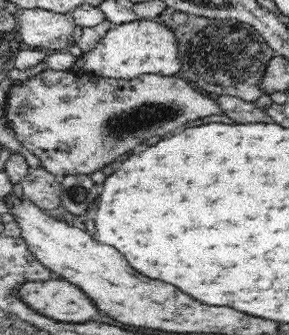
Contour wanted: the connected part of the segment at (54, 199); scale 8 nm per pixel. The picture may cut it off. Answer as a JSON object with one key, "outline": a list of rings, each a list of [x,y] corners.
{"outline":[[[42,167],[39,169],[30,169],[29,175],[22,179],[21,186],[23,187],[23,193],[29,201],[34,205],[42,208],[43,210],[56,209],[61,205],[61,182],[59,178],[52,176]]]}

